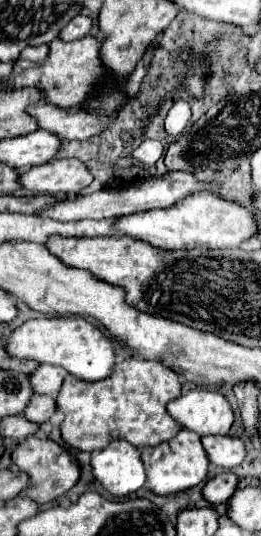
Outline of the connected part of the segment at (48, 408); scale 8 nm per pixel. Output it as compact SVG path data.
M34 394L32 400L30 400L30 404L26 406L24 416L26 416L28 420L32 420L32 422L42 424L42 422L46 422L54 412L56 412L56 400L54 400L52 396L48 396L48 394Z

